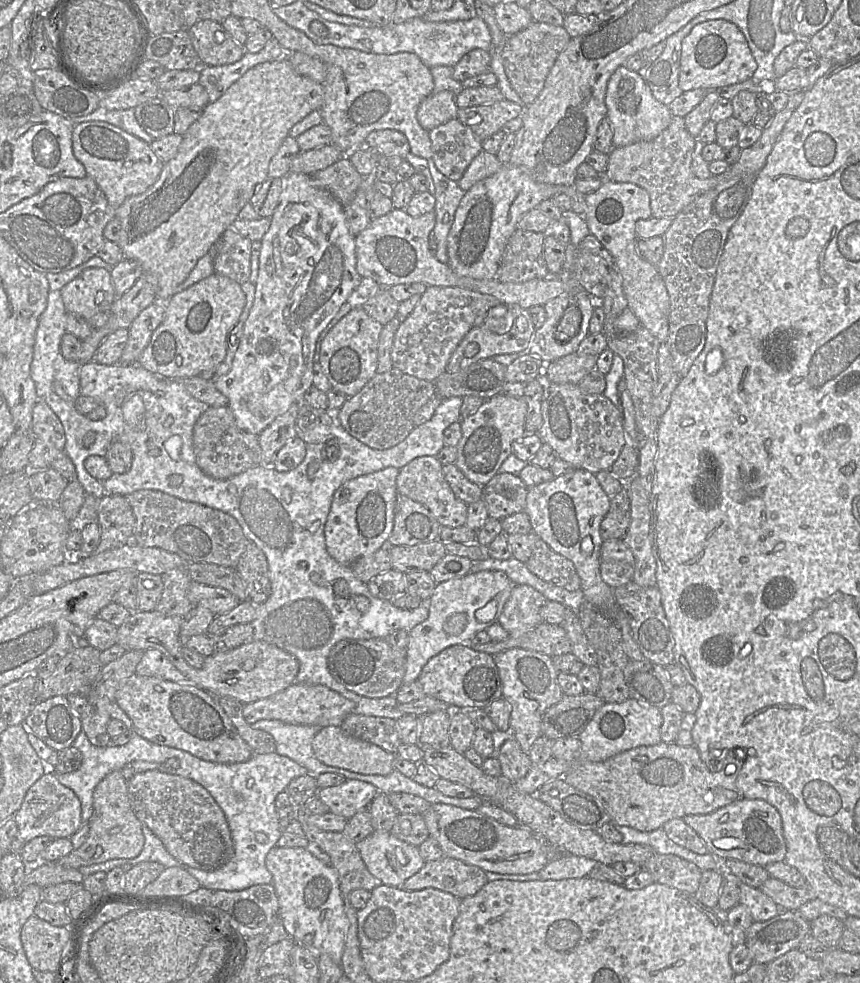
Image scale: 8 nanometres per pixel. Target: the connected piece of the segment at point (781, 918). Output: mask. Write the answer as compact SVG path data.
M780 910L775 917L766 921L754 921L746 932L746 945L754 963L768 964L777 957L796 949L800 942L810 934L810 921L798 911Z

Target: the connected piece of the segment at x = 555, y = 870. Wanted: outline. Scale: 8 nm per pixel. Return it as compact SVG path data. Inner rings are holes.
M565 853L558 859L552 859L539 871L539 880L562 880L568 878L589 877L597 862L582 856Z

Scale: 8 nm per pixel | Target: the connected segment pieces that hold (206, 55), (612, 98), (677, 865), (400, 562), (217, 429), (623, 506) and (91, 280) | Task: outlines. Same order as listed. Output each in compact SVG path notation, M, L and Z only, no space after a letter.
M202 20L188 30L202 66L221 66L239 61L246 52L221 23Z
M618 67L611 75L605 95L607 118L612 124L613 147L624 147L639 141L649 141L665 130L672 114L667 105L657 101L644 79L635 71Z
M653 854L644 864L654 882L695 894L702 871L694 863L672 854Z
M437 539L417 545L393 546L389 550L392 569L404 574L429 572L447 554L444 544Z
M226 407L208 408L193 429L193 446L198 467L208 476L225 480L262 465L259 436L241 430L232 410Z
M625 486L610 499L610 507L600 524L600 534L605 540L622 539L631 522L630 500Z
M89 268L66 284L61 291L67 312L85 319L109 311L117 296L111 272L104 268Z

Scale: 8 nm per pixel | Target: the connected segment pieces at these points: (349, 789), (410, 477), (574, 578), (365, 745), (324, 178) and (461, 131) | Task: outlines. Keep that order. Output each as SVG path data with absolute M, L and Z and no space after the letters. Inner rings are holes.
M345 779L339 785L318 789L316 796L329 807L330 812L348 820L357 812L368 808L378 793L377 788L368 782L356 779Z
M420 456L399 469L396 488L400 495L423 504L441 526L464 526L467 518L467 504L457 498L444 478L443 465L436 456Z
M537 538L525 565L540 579L568 591L581 589L581 579L572 561L553 551L541 538Z
M327 726L322 728L312 740L312 750L315 757L327 766L344 768L352 772L366 775L387 775L393 769L396 754L383 748L355 738L345 733L340 726Z
M343 156L326 169L311 175L317 187L328 191L344 207L355 197L364 176L358 173L349 157Z
M456 118L433 128L429 135L437 169L456 182L482 150L482 141Z

